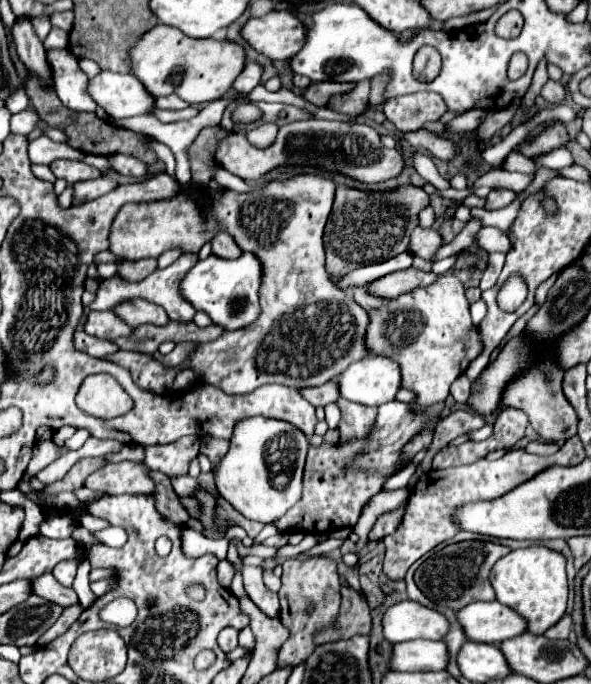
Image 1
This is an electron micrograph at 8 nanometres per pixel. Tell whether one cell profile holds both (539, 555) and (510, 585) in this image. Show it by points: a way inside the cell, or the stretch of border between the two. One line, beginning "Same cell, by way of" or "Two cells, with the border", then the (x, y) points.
Same cell, by way of (539, 563), (520, 584)

